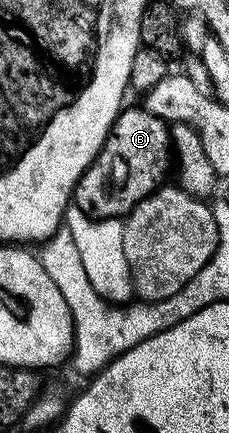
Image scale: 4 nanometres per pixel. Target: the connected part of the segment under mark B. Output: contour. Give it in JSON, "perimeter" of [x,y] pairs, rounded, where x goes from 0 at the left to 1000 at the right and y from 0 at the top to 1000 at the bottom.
{"perimeter":[[[620,245],[546,247],[489,284],[489,296],[472,303],[472,316],[454,321],[437,353],[424,356],[380,397],[367,397],[349,418],[336,420],[323,446],[328,478],[358,483],[380,499],[428,508],[555,501],[576,478],[659,453],[686,434],[721,423],[716,404],[729,397],[742,397],[738,289],[672,263],[642,259]]]}

